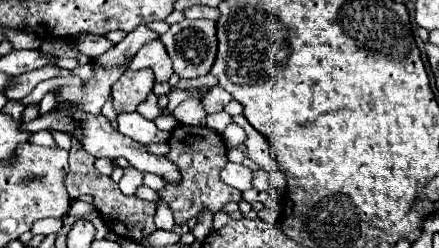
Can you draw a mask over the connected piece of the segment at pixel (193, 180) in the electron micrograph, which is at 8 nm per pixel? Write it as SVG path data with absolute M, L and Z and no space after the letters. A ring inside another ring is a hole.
M178 125L172 131L170 145L174 145L174 141L178 141L182 149L170 149L170 153L166 157L172 163L176 163L176 167L180 169L182 183L180 185L166 183L166 189L160 191L160 199L168 203L168 207L174 213L174 221L178 225L186 223L190 217L196 217L202 211L202 207L208 207L212 213L216 213L226 203L230 203L230 201L238 203L242 199L242 193L238 189L232 189L232 187L224 185L224 181L220 179L220 169L224 167L228 157L226 157L226 145L224 145L224 141L218 133L214 133L208 127Z

